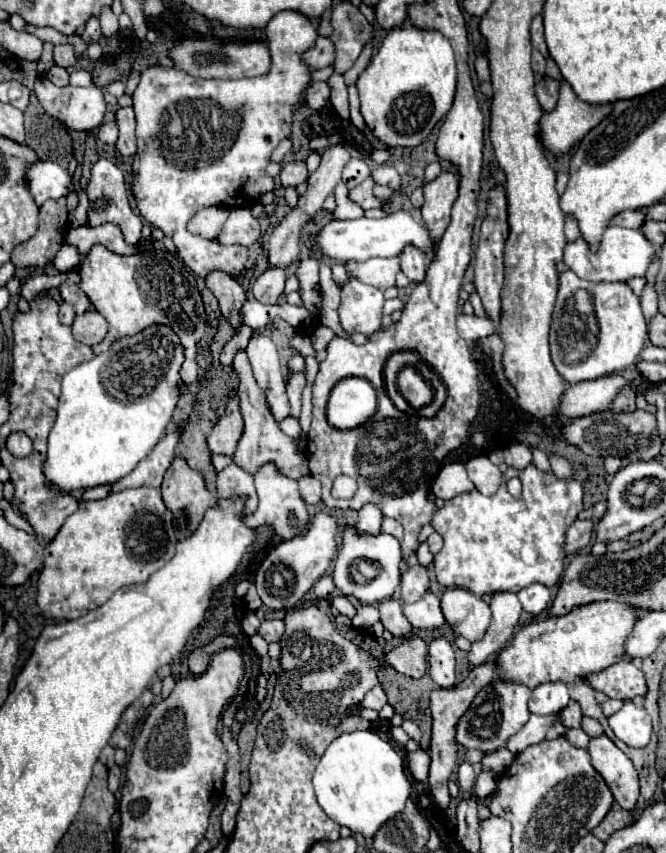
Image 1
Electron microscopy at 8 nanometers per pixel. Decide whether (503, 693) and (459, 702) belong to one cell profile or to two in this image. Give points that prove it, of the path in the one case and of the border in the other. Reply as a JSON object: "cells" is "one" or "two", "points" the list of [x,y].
{"cells":"two","points":[[460,749],[456,741],[457,722],[460,722],[461,716],[469,709],[475,696],[497,678]]}

